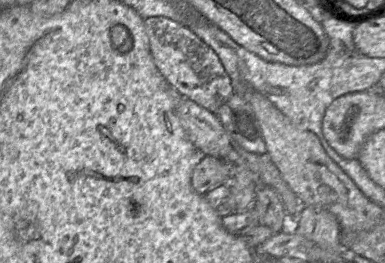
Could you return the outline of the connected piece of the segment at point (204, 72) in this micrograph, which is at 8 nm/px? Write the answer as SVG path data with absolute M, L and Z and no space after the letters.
M164 16L144 19L150 51L159 71L168 83L210 112L217 110L235 93L233 82L217 54L188 27Z

